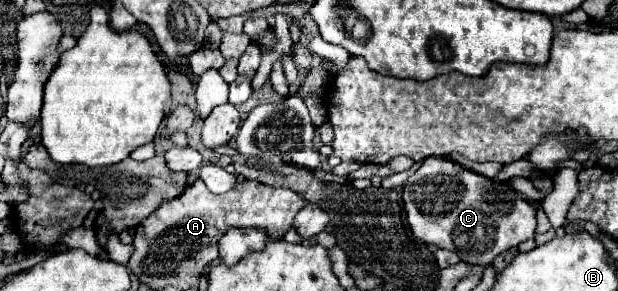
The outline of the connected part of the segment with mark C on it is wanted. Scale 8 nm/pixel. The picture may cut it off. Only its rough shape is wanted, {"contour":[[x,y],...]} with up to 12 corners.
{"contour":[[426,158],[404,184],[412,234],[468,264],[534,238],[508,182]]}

